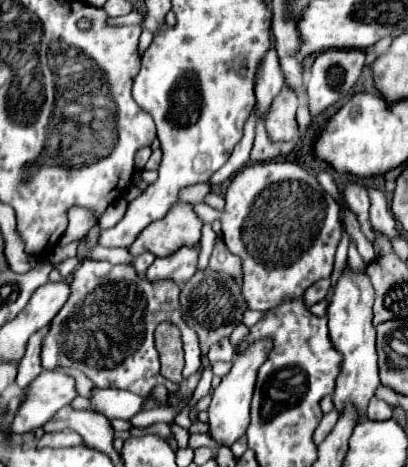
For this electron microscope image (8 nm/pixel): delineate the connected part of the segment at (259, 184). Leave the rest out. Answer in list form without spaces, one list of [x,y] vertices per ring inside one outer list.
[[[266,161],[242,167],[230,181],[222,211],[212,209],[206,203],[196,203],[196,213],[202,221],[222,223],[222,239],[226,247],[236,253],[244,263],[244,283],[242,297],[248,303],[248,309],[268,311],[284,297],[298,297],[320,279],[332,275],[334,253],[340,241],[340,211],[338,203],[320,187],[318,179],[290,161]]]

